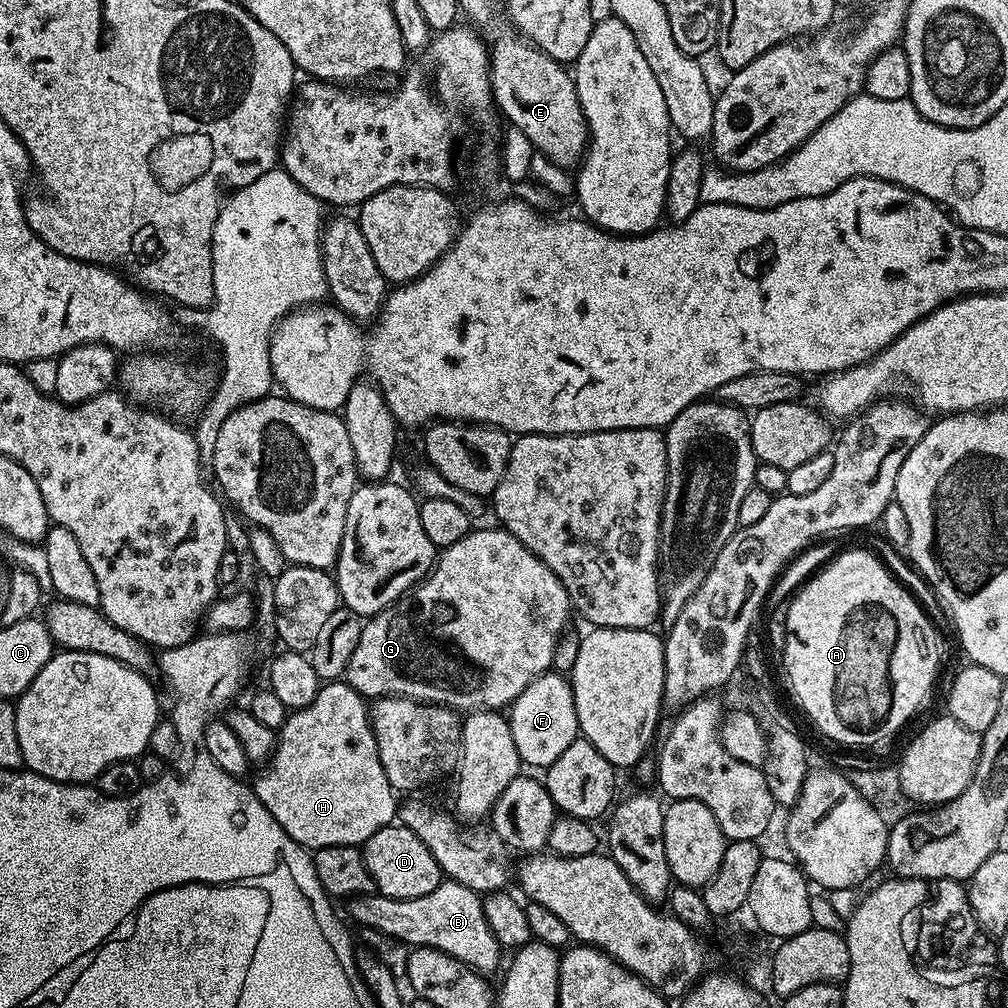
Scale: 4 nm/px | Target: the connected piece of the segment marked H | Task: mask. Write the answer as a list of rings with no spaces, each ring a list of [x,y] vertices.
[[[343,679],[321,683],[320,692],[314,698],[314,702],[310,702],[310,706],[289,711],[286,722],[278,730],[276,749],[272,759],[268,761],[261,772],[264,773],[257,778],[256,784],[254,783],[256,797],[262,802],[262,806],[266,806],[266,810],[270,810],[274,822],[278,822],[278,826],[282,826],[282,830],[286,830],[286,834],[290,834],[290,838],[294,838],[294,842],[298,842],[309,850],[326,846],[362,846],[374,833],[397,819],[398,796],[392,783],[386,778],[386,770],[382,770],[382,758],[378,758],[378,742],[372,733],[369,705],[366,703],[365,697],[355,692],[349,684],[345,684]]]

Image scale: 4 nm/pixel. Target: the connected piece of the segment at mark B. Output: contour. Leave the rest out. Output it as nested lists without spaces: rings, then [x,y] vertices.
[[[444,878],[440,885],[422,898],[390,898],[379,894],[354,896],[347,901],[348,916],[361,929],[373,928],[418,948],[437,948],[450,958],[458,958],[468,968],[489,974],[500,964],[502,947],[483,913],[481,893]]]

